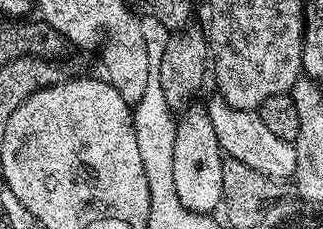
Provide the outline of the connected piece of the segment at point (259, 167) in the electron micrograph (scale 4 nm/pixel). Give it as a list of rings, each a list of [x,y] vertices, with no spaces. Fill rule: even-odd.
[[[213,96],[213,99],[207,102],[207,109],[211,116],[211,128],[215,128],[215,136],[221,145],[222,155],[239,160],[240,163],[247,164],[248,168],[276,180],[293,178],[297,167],[293,143],[274,136],[263,124],[263,120],[259,120],[255,110],[240,110],[229,106],[220,96]]]

